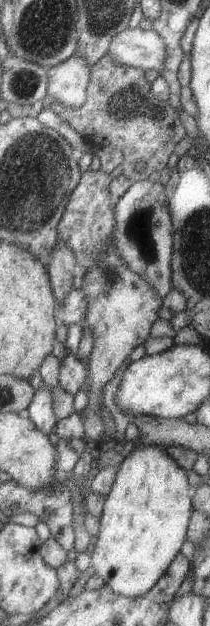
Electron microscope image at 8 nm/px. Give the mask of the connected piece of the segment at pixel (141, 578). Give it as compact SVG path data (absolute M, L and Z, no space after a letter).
M136 442L134 449L118 464L110 491L104 496L90 564L105 585L126 597L145 594L165 572L186 539L186 528L193 509L190 497L192 488L187 483L186 470L166 455L164 448Z

